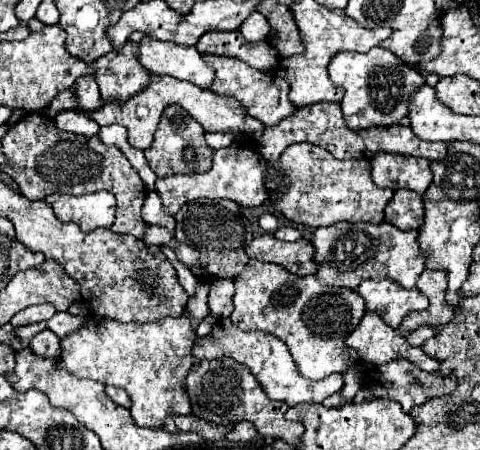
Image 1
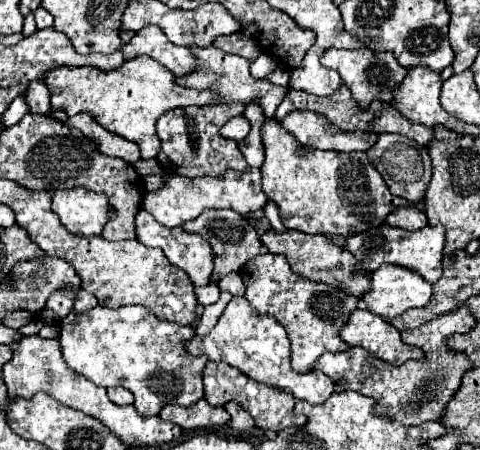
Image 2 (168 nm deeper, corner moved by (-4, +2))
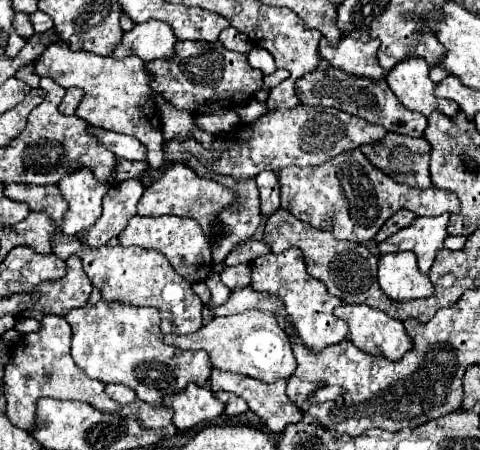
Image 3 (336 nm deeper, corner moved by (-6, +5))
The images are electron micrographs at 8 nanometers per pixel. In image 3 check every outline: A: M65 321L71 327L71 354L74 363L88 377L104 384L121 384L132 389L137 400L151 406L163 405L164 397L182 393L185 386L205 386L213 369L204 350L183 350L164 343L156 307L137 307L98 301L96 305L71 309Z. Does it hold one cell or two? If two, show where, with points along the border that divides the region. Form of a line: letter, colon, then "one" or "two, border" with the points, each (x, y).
A: one

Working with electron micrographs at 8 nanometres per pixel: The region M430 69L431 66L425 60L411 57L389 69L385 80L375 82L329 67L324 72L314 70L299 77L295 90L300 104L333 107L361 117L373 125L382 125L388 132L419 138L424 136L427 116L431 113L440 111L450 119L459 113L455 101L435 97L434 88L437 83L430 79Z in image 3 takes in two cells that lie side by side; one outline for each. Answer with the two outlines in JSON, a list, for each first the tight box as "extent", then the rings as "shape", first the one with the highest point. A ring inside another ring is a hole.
[{"extent":[386,57,459,119],"shape":[[[411,57],[389,69],[386,84],[400,104],[409,111],[428,116],[440,111],[450,119],[457,117],[459,107],[455,101],[435,97],[437,83],[430,79],[431,66],[425,60]]]},{"extent":[295,67,427,138],"shape":[[[329,67],[324,72],[314,70],[299,77],[295,88],[300,104],[333,107],[361,117],[373,125],[382,125],[388,132],[417,138],[424,136],[427,116],[405,109],[386,84],[386,80],[375,82],[367,78],[355,77],[335,67]]]}]

